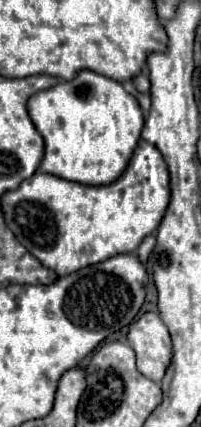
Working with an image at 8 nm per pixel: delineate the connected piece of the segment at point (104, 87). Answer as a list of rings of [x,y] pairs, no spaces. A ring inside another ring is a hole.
[[[90,69],[80,71],[72,81],[60,81],[50,89],[34,93],[28,99],[28,113],[46,143],[40,171],[84,185],[106,185],[116,181],[124,173],[144,127],[144,115],[136,97],[130,95],[118,81]]]

